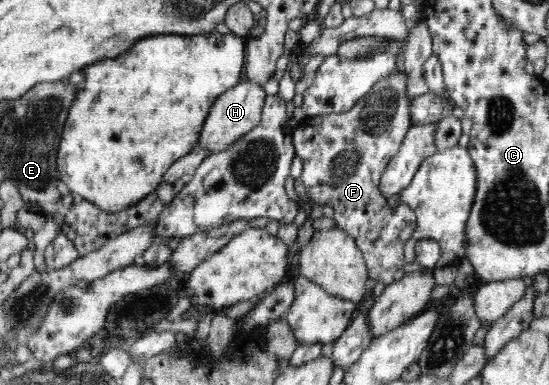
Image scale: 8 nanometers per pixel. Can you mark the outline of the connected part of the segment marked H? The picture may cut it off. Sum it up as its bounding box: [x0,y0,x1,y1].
[197,78,267,153]

